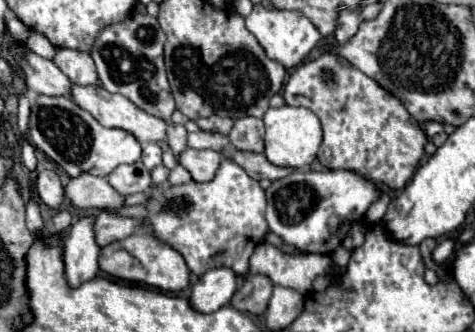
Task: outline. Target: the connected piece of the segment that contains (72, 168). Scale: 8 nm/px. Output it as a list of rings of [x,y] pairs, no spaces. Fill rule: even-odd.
[[[43,94],[37,96],[29,120],[29,136],[31,142],[53,162],[57,162],[69,176],[79,176],[79,172],[107,176],[121,164],[133,164],[141,160],[141,144],[133,134],[117,128],[103,128],[87,110],[79,108],[71,98],[53,98]]]

